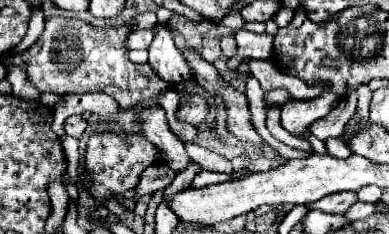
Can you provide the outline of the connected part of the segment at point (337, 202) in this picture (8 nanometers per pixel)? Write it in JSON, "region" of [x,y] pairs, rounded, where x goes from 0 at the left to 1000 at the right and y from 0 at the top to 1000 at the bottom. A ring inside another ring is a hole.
{"region":[[[856,825],[846,842],[830,842],[825,859],[810,859],[810,876],[794,876],[794,893],[825,893],[835,910],[887,910],[907,868],[918,859],[918,825]]]}

